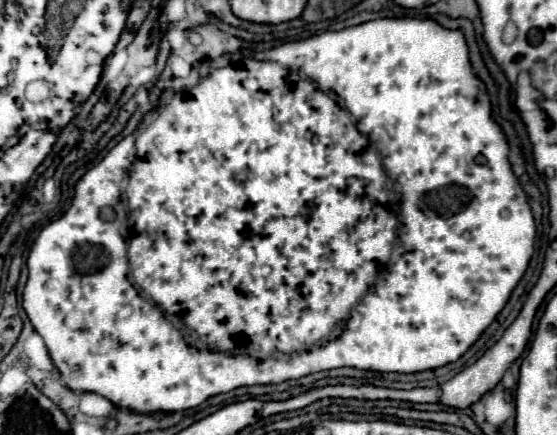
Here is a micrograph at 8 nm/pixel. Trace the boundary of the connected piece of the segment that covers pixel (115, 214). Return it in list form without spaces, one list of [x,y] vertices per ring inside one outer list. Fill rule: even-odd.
[[[384,17],[384,18],[377,18],[377,19],[374,19],[374,20],[370,20],[370,21],[367,21],[367,22],[364,22],[364,24],[360,24],[360,26],[352,26],[352,28],[344,28],[344,30],[338,30],[338,32],[324,32],[324,34],[318,34],[318,36],[312,36],[312,38],[306,38],[306,40],[300,40],[300,42],[288,42],[288,44],[282,44],[282,46],[276,46],[276,47],[274,47],[274,48],[272,48],[272,49],[270,49],[270,50],[267,50],[267,51],[262,51],[262,52],[257,52],[257,51],[254,51],[254,50],[249,50],[249,49],[243,49],[243,50],[242,50],[242,51],[241,51],[241,53],[242,53],[242,54],[243,54],[243,56],[250,56],[250,57],[252,57],[252,58],[254,58],[254,59],[255,59],[255,60],[252,60],[252,58],[246,58],[246,60],[242,60],[242,62],[238,62],[238,64],[234,64],[234,66],[230,66],[230,68],[224,68],[224,70],[214,70],[214,72],[212,72],[212,74],[210,74],[210,76],[208,76],[208,78],[202,78],[202,80],[200,80],[200,84],[198,84],[198,86],[196,86],[196,88],[194,88],[194,90],[192,90],[192,92],[180,92],[180,94],[174,94],[174,98],[172,98],[172,100],[170,100],[170,104],[168,104],[168,106],[162,106],[162,108],[158,108],[158,112],[156,112],[156,114],[154,114],[154,112],[150,112],[150,114],[146,114],[146,116],[144,116],[144,120],[142,120],[142,124],[140,124],[140,126],[138,126],[138,130],[136,130],[136,132],[134,132],[134,134],[130,134],[130,136],[126,136],[126,138],[124,138],[124,140],[122,140],[122,142],[120,142],[120,144],[116,144],[116,146],[114,146],[114,148],[112,148],[112,150],[110,150],[110,152],[108,152],[108,156],[106,156],[106,158],[104,158],[104,160],[102,160],[102,162],[100,162],[100,164],[98,164],[98,166],[94,166],[94,168],[92,168],[92,170],[88,170],[88,172],[86,172],[86,174],[84,174],[84,176],[82,176],[82,180],[80,180],[80,182],[78,182],[78,184],[76,184],[76,194],[74,194],[74,202],[72,202],[72,206],[70,206],[70,210],[68,210],[68,212],[66,212],[66,214],[64,214],[64,216],[62,216],[62,218],[60,218],[60,220],[56,220],[56,222],[52,222],[52,224],[48,224],[48,226],[46,226],[46,228],[44,228],[44,230],[42,230],[42,232],[40,232],[40,236],[38,236],[38,238],[36,238],[36,242],[34,242],[34,246],[32,246],[32,250],[30,250],[30,256],[28,256],[28,282],[26,282],[26,288],[24,288],[24,302],[22,302],[22,306],[24,306],[24,310],[26,310],[26,314],[28,314],[28,318],[30,318],[30,322],[32,322],[32,324],[34,324],[34,328],[36,328],[36,332],[38,332],[38,334],[40,334],[40,336],[42,336],[42,338],[44,338],[44,342],[46,342],[46,346],[48,346],[48,352],[50,352],[50,356],[52,356],[52,360],[54,360],[54,364],[56,364],[56,368],[58,368],[58,372],[60,372],[60,376],[62,376],[62,382],[64,382],[64,384],[66,384],[66,386],[68,386],[68,388],[72,388],[72,390],[82,390],[82,392],[96,392],[96,394],[100,394],[100,396],[104,396],[104,398],[108,398],[108,400],[110,400],[110,402],[112,402],[112,404],[114,404],[114,406],[120,406],[120,408],[130,408],[130,410],[134,410],[134,412],[142,412],[142,414],[144,414],[144,412],[176,412],[176,410],[188,410],[188,408],[194,408],[194,406],[198,406],[198,404],[202,404],[202,402],[204,402],[204,400],[206,400],[206,398],[210,398],[210,396],[214,396],[214,394],[222,394],[222,392],[230,392],[230,390],[234,390],[234,388],[240,388],[240,386],[252,386],[252,384],[276,384],[276,382],[284,382],[284,380],[290,380],[290,378],[300,378],[300,376],[306,376],[306,374],[312,374],[312,372],[320,372],[320,370],[330,370],[330,368],[340,368],[340,366],[354,366],[354,368],[360,368],[360,370],[376,370],[376,372],[422,372],[422,370],[432,370],[432,368],[440,368],[440,366],[444,366],[444,364],[448,364],[448,362],[454,362],[454,360],[458,360],[458,358],[460,358],[460,356],[462,356],[462,354],[464,354],[464,352],[466,352],[466,350],[468,350],[468,348],[470,348],[470,346],[472,346],[472,344],[474,344],[474,342],[476,342],[476,340],[478,340],[478,336],[480,336],[480,334],[482,334],[482,332],[484,332],[484,330],[486,330],[486,328],[488,328],[488,326],[490,326],[490,322],[492,322],[492,320],[494,320],[494,318],[496,318],[496,314],[498,314],[498,312],[500,312],[500,310],[502,310],[502,308],[504,308],[504,304],[506,304],[506,300],[508,300],[508,296],[510,296],[510,292],[512,292],[512,290],[514,290],[514,286],[516,286],[516,284],[518,284],[518,280],[520,280],[520,278],[522,278],[522,274],[524,274],[524,272],[526,272],[526,268],[528,268],[528,262],[530,262],[530,256],[532,256],[532,252],[534,252],[534,236],[536,236],[536,226],[534,226],[534,218],[532,218],[532,210],[530,210],[530,206],[528,206],[528,198],[526,198],[526,194],[524,194],[524,190],[522,190],[522,188],[520,188],[520,184],[518,184],[518,178],[516,178],[516,176],[514,176],[514,172],[512,172],[512,166],[510,166],[510,160],[508,160],[508,142],[506,142],[506,138],[504,138],[504,132],[502,132],[502,128],[500,128],[500,126],[498,126],[498,124],[496,124],[496,122],[494,122],[494,120],[492,120],[492,116],[490,116],[490,98],[488,98],[488,94],[486,94],[486,92],[484,92],[484,84],[482,84],[482,82],[480,82],[480,80],[478,80],[478,78],[476,78],[476,76],[474,76],[474,72],[472,72],[472,66],[470,66],[470,62],[468,62],[468,46],[466,46],[466,40],[464,40],[464,36],[462,36],[462,32],[460,32],[460,30],[446,30],[446,28],[442,28],[442,26],[438,26],[438,22],[434,22],[434,20],[433,20],[433,19],[431,19],[431,18],[423,18],[423,19],[420,19],[420,18],[414,18],[414,17],[413,17],[413,18],[410,18],[410,17],[401,17],[401,18],[387,18],[387,17]],[[288,68],[290,68],[290,70],[294,70],[294,72],[300,72],[300,74],[302,74],[302,76],[304,76],[304,78],[308,78],[308,80],[300,80],[300,82],[292,82],[292,78],[290,78],[290,70],[288,70]],[[324,92],[334,92],[334,94],[336,94],[336,96],[338,96],[338,98],[342,98],[342,100],[344,100],[344,106],[346,106],[346,108],[348,108],[348,112],[350,112],[350,114],[352,114],[352,116],[354,116],[354,122],[356,122],[356,128],[358,128],[358,130],[360,130],[360,132],[358,132],[358,130],[356,130],[356,128],[354,128],[354,124],[352,124],[352,118],[350,118],[350,114],[348,114],[348,112],[342,112],[342,110],[340,110],[340,106],[338,106],[338,102],[336,102],[336,98],[334,98],[334,96],[330,96],[330,94],[324,94]],[[126,172],[128,172],[128,186],[126,186],[126,194],[124,194],[124,196],[126,196],[126,210],[124,210],[124,204],[122,204],[122,198],[120,198],[120,184],[122,184],[122,180],[124,180],[124,178],[126,178]],[[386,174],[388,174],[388,178],[390,178],[390,180],[392,180],[392,182],[394,182],[394,186],[392,186],[392,190],[394,190],[394,194],[392,194],[392,190],[390,190],[390,184],[388,184],[388,178],[386,178]],[[106,208],[110,208],[110,216],[108,216],[108,220],[104,220],[104,218],[102,218],[102,210],[106,210]],[[126,220],[128,220],[128,228],[130,228],[130,230],[128,230],[128,238],[127,238],[127,237],[126,237],[126,236],[125,236],[125,235],[122,235],[122,234],[120,234],[120,230],[118,230],[118,226],[123,226],[123,225],[122,225],[122,224],[126,224]],[[126,240],[130,240],[130,264],[128,264],[128,258],[126,258]],[[394,240],[396,240],[396,241],[395,241],[395,243],[394,243],[394,246],[393,246],[393,247],[394,247],[394,256],[396,256],[396,257],[397,257],[397,258],[399,258],[399,257],[400,257],[400,260],[398,260],[398,262],[396,262],[396,261],[394,261],[394,260],[393,260],[393,261],[391,261],[391,262],[390,262],[390,254],[392,254],[392,242],[394,242]],[[128,266],[130,266],[130,268],[132,268],[132,274],[134,274],[134,280],[136,280],[136,282],[138,282],[138,280],[142,280],[142,288],[146,288],[146,292],[150,292],[150,298],[152,298],[152,300],[154,300],[154,302],[156,302],[156,304],[158,304],[158,306],[156,306],[156,304],[154,304],[154,302],[152,302],[152,300],[146,300],[146,298],[142,298],[142,296],[140,296],[140,294],[138,294],[138,292],[136,292],[136,288],[134,288],[134,286],[132,286],[132,284],[130,284],[130,280],[128,280]],[[372,274],[376,274],[376,284],[374,284],[374,286],[373,286],[373,289],[374,289],[374,292],[368,292],[368,290],[370,290],[370,288],[372,288]],[[164,312],[166,312],[166,314],[180,314],[180,316],[186,316],[186,318],[184,318],[184,320],[186,320],[186,324],[188,324],[188,326],[190,326],[190,328],[192,328],[192,330],[196,330],[196,332],[198,332],[198,336],[200,336],[200,340],[202,340],[202,342],[206,342],[206,346],[208,346],[208,348],[210,348],[210,350],[198,350],[198,348],[192,348],[192,346],[188,346],[188,344],[186,344],[186,340],[184,340],[184,336],[182,336],[182,332],[180,332],[180,330],[178,330],[178,328],[176,328],[176,326],[174,326],[174,324],[172,324],[172,322],[170,322],[170,320],[168,320],[168,318],[166,318],[166,316],[164,316]],[[236,348],[244,348],[244,352],[248,352],[248,354],[236,354]]]

